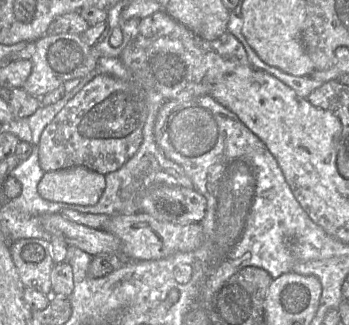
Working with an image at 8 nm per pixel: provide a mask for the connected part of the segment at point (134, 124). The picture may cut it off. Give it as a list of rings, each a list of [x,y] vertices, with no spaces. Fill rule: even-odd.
[[[99,74],[88,82],[45,127],[38,144],[39,165],[46,172],[83,166],[106,175],[120,169],[139,150],[147,118],[147,90],[134,81]]]

